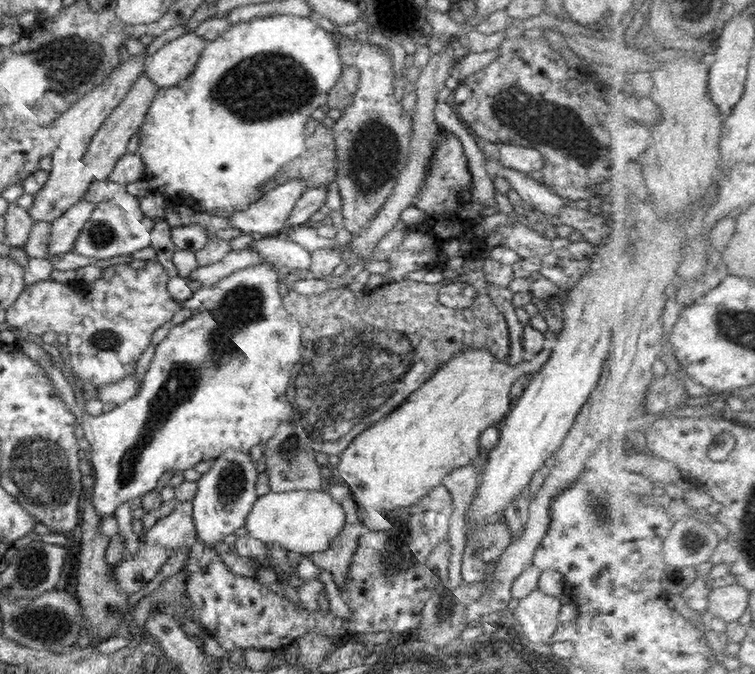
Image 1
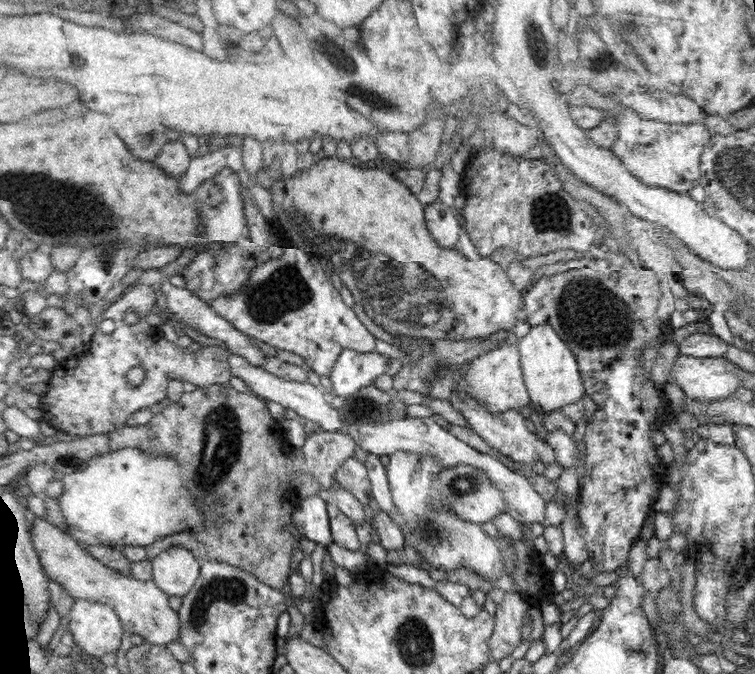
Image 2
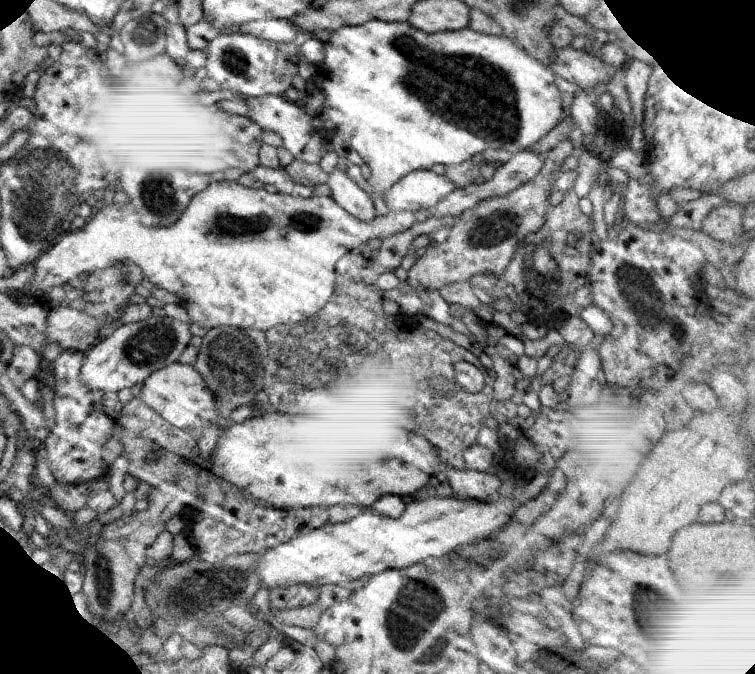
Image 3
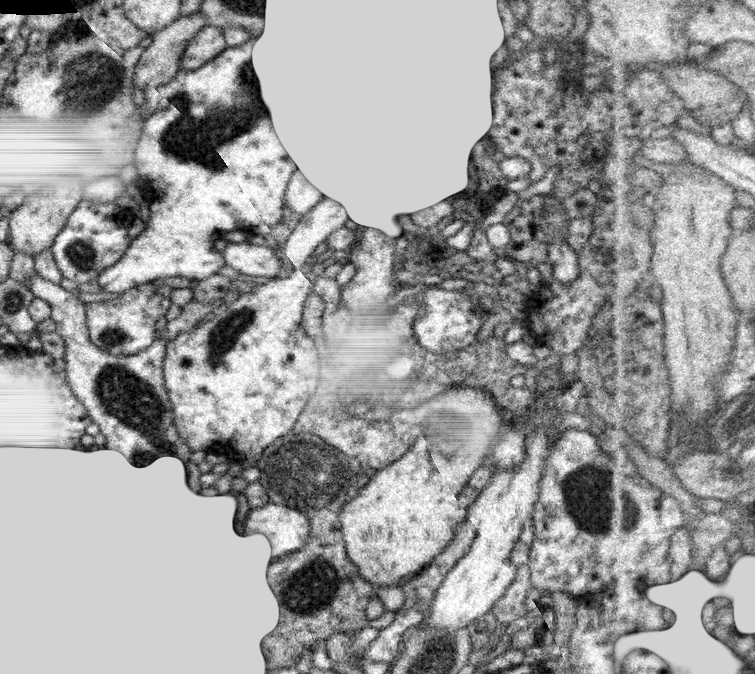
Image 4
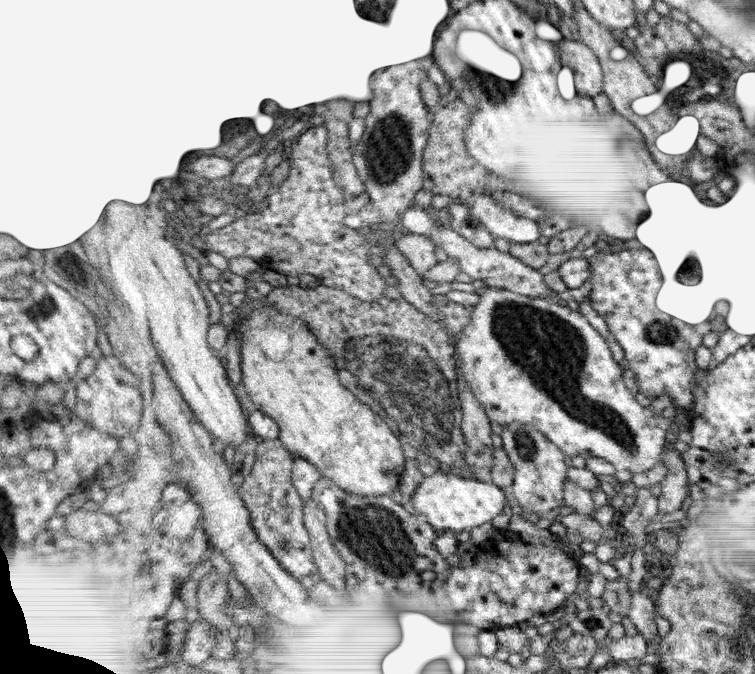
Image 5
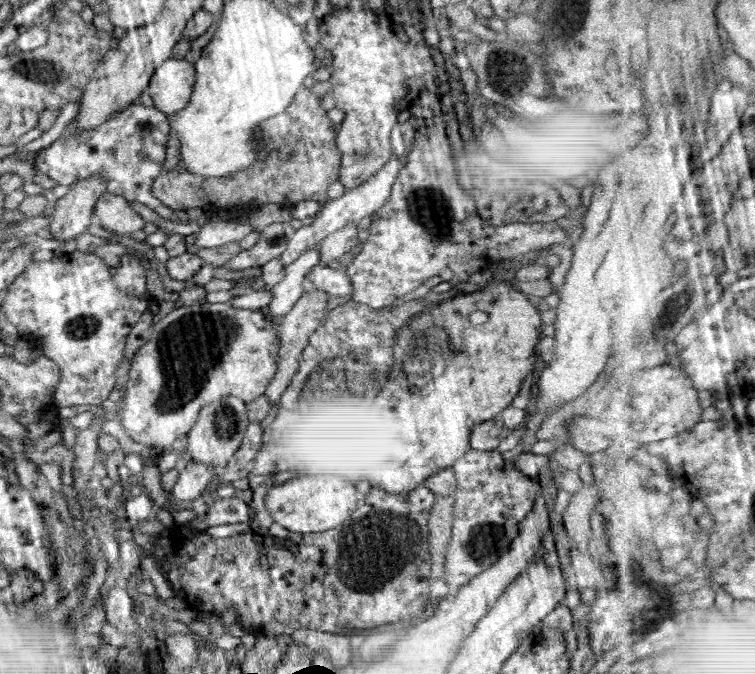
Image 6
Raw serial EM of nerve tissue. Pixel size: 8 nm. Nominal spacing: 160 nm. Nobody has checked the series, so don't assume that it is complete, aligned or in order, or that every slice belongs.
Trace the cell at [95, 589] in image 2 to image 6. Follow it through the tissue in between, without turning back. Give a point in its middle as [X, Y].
[122, 75]

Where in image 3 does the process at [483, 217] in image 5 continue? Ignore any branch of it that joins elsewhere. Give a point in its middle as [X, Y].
[420, 190]

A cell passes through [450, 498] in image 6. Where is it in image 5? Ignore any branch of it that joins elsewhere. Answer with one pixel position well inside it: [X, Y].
[329, 566]

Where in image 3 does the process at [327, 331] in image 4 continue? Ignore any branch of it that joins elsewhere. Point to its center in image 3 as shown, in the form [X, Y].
[388, 259]

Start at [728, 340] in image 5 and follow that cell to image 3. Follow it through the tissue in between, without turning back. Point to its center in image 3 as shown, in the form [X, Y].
[245, 258]

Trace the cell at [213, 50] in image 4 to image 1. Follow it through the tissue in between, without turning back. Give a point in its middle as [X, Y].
[167, 68]

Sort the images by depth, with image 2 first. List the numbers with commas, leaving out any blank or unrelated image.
2, 6, 5, 1, 3, 4

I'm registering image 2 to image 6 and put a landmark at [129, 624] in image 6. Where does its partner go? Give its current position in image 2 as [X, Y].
[687, 566]

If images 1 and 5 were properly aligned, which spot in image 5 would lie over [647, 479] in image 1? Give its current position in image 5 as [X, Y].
[110, 489]

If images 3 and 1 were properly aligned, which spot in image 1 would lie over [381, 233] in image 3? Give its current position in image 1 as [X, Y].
[299, 252]

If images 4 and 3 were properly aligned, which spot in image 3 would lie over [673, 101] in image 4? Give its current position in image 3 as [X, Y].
[753, 384]

